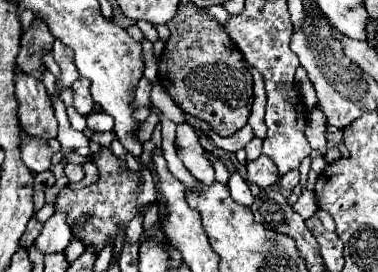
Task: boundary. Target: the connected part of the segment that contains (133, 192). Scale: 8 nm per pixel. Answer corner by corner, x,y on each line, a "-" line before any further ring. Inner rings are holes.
101,148
99,154
93,154
93,164
99,168
97,182
81,190
71,190
69,186
65,186
55,200
55,212
63,212
67,216
67,224
73,230
73,238
83,242
85,246
95,246
95,254
99,254
107,244
115,244
117,226
123,226
123,230
127,230
129,222
139,214
137,188
141,186
141,178
137,172
127,168
125,160
115,158
109,148
-
83,214
87,214
87,222
79,226
77,220
83,218

